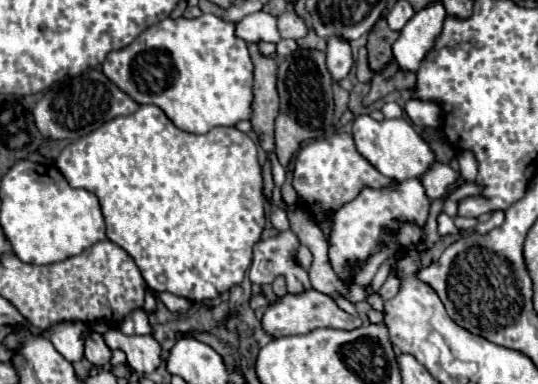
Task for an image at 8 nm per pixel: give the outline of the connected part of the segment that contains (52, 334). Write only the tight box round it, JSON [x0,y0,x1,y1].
[37,322,89,362]

